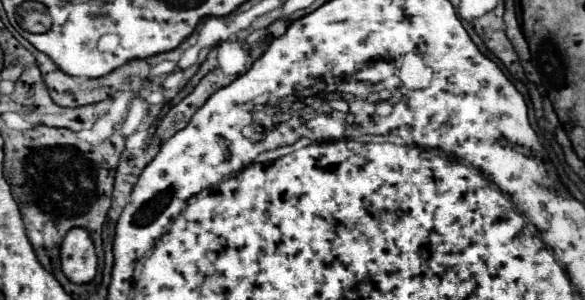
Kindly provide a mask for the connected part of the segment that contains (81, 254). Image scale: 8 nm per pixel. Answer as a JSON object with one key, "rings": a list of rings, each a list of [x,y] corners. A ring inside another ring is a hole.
{"rings":[[[76,227],[72,231],[68,231],[68,235],[64,237],[62,243],[62,271],[64,275],[76,283],[90,283],[96,277],[96,253],[94,253],[94,245],[92,239],[88,235],[88,231]]]}

